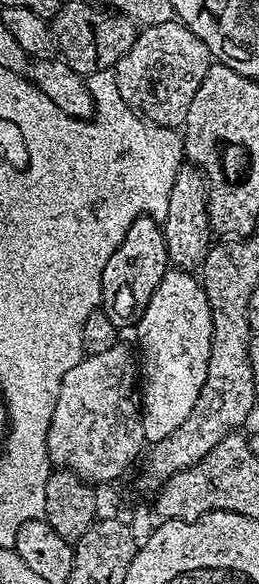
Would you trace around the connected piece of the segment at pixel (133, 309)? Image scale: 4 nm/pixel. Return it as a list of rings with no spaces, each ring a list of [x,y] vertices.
[[[152,215],[140,216],[135,222],[131,222],[123,242],[119,242],[115,254],[107,258],[107,266],[103,266],[100,311],[105,312],[119,330],[132,329],[141,319],[143,310],[147,310],[147,302],[151,302],[155,286],[163,282],[165,273],[170,268],[162,225]]]

